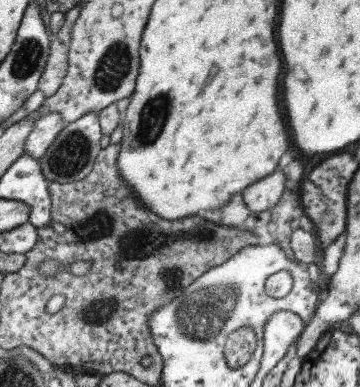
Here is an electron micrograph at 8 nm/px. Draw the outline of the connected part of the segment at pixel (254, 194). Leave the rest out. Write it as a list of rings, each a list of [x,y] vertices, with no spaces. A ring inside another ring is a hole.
[[[275,170],[262,179],[251,183],[241,191],[245,208],[252,214],[269,210],[279,200],[284,189],[284,174]]]

